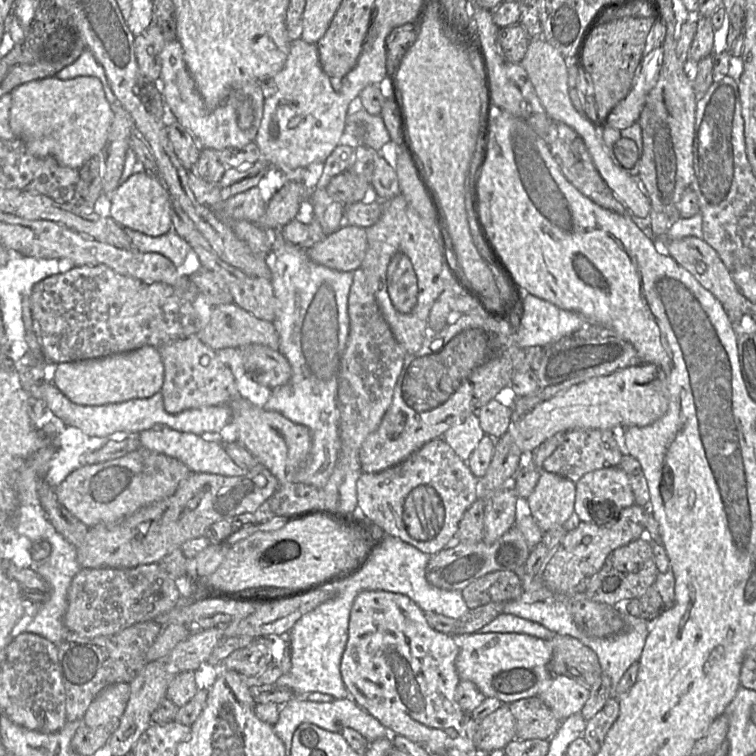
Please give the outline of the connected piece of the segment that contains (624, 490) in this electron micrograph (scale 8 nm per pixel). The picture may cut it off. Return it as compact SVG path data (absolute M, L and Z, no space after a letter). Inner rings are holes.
M619 466L588 472L576 482L575 521L603 524L610 517L615 521L619 510L634 504L628 476ZM596 503L603 504L590 510L590 505Z

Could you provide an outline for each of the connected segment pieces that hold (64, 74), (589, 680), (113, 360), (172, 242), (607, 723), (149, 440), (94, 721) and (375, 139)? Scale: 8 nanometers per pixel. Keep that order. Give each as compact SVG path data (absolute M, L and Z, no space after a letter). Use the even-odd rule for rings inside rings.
M85 49L73 63L65 66L55 74L55 77L61 80L67 80L78 76L93 76L98 78L110 106L113 107L117 104L117 99L108 83L104 68L97 62L89 49Z
M555 635L548 641L552 649L548 669L553 675L565 675L588 688L602 675L596 653L578 639Z
M147 345L98 359L55 364L49 371L47 381L52 381L70 401L97 406L153 396L162 388L164 365L158 349Z
M123 228L131 240L132 249L139 252L159 253L168 258L176 268L180 267L192 249L174 228L161 236L149 236L130 228Z
M611 696L604 707L587 721L583 737L594 754L600 751L605 736L616 721L619 711L619 698Z
M166 426L153 427L138 433L144 449L173 457L185 464L192 472L212 473L223 476L243 476L248 470L239 467L226 453L219 439L204 439L200 435L180 432Z
M128 683L106 686L88 707L83 721L88 727L106 726L111 734L117 728L130 697Z
M361 110L346 117L346 127L344 133L355 137L356 126L365 127L365 136L362 145L379 150L388 142L392 141L390 134L380 115L371 115L366 110Z

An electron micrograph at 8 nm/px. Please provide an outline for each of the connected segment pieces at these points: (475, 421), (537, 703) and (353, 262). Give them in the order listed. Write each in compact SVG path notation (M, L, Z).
M472 413L462 423L448 429L442 438L467 463L484 435L477 413Z
M538 696L514 701L509 709L515 718L515 739L550 740L561 723Z
M343 225L335 233L307 250L312 261L336 271L355 272L362 265L367 251L366 229Z

